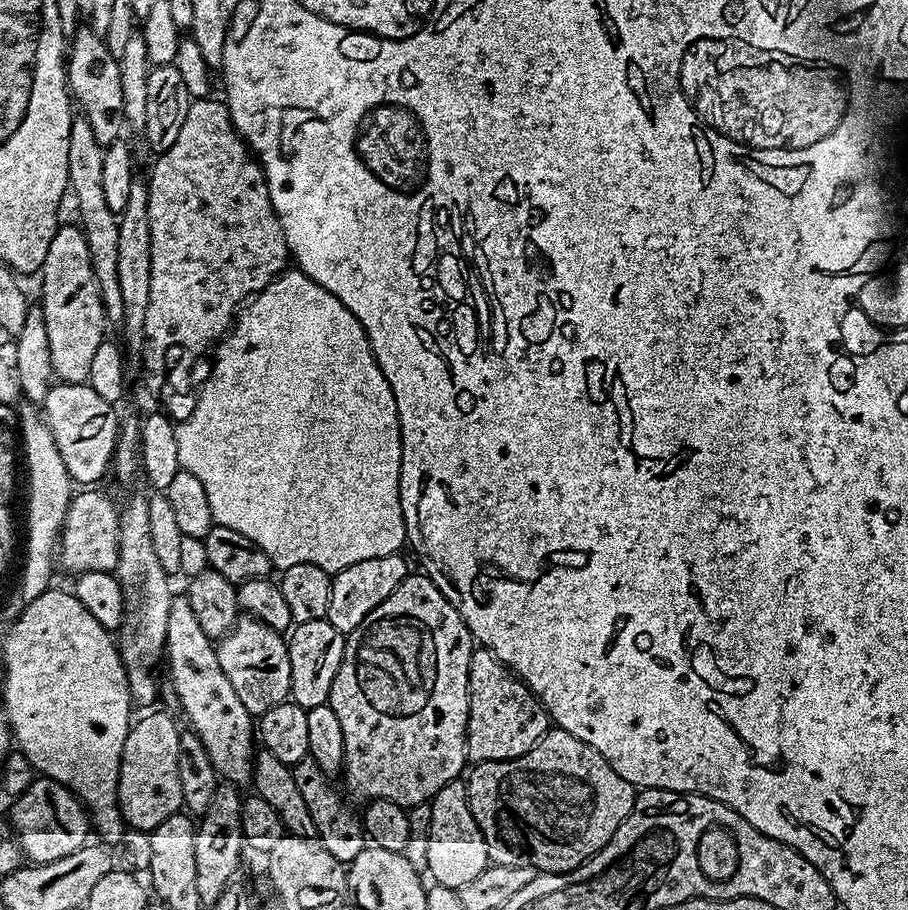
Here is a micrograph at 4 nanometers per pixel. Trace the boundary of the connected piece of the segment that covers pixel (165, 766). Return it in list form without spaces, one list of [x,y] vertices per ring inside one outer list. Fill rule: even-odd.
[[[149,711],[149,716],[137,719],[131,725],[126,734],[126,742],[122,746],[122,758],[120,759],[120,775],[116,777],[116,802],[119,815],[124,817],[125,825],[129,829],[137,828],[141,834],[152,832],[166,818],[170,818],[175,812],[181,811],[184,799],[182,798],[182,782],[178,779],[178,742],[181,729],[164,712]]]

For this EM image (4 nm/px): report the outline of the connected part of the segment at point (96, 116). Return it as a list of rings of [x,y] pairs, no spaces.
[[[90,26],[77,27],[76,35],[71,37],[72,49],[66,52],[66,79],[70,96],[78,105],[79,111],[90,122],[94,138],[105,146],[121,139],[126,132],[126,121],[122,110],[122,78],[118,57],[110,54],[101,33]]]

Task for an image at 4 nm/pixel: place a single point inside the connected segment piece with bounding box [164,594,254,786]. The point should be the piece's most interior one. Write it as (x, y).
(223, 725)

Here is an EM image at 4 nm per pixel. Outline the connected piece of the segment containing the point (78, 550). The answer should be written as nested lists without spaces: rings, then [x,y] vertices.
[[[80,490],[73,495],[70,506],[64,519],[64,528],[60,532],[60,543],[58,545],[58,564],[71,574],[82,572],[103,572],[115,573],[119,562],[119,518],[118,504],[115,504],[110,497],[100,490]]]

